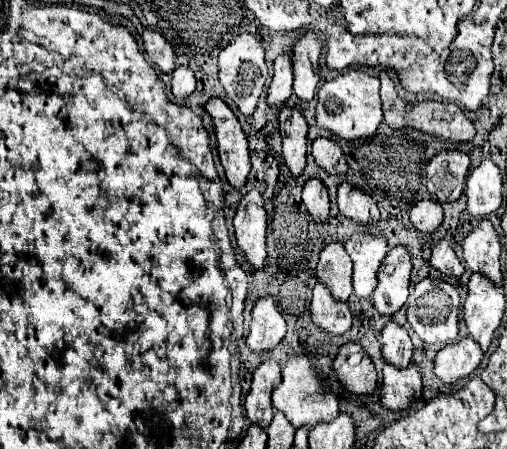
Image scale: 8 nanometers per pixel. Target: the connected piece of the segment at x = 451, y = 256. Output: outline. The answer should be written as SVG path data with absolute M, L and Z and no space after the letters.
M441 238L435 246L433 246L433 254L431 254L431 260L429 260L429 264L433 266L433 268L437 268L441 274L445 274L445 276L461 276L463 274L463 264L461 264L461 260L457 258L457 254L455 254L455 250L453 250L453 246L449 244L449 240L445 240L445 238Z

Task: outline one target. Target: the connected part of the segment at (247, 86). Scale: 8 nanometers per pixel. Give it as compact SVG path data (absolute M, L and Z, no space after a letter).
M239 32L233 36L227 48L221 50L219 54L219 82L225 88L227 96L237 104L237 108L245 114L251 116L257 100L263 92L263 84L267 80L267 64L265 64L265 50L263 44L249 32Z

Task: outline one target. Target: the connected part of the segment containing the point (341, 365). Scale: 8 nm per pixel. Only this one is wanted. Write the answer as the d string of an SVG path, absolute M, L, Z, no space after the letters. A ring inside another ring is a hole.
M347 342L339 348L337 360L333 362L333 370L339 378L339 382L343 382L343 386L353 392L353 394L371 394L377 386L377 370L373 360L367 356L367 352L361 348L361 344L357 342ZM351 354L363 354L361 362L351 366L347 360Z

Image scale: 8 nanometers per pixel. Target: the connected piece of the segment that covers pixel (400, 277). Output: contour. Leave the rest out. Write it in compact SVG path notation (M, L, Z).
M395 246L387 252L377 274L379 284L373 292L373 304L383 316L395 314L407 302L411 270L411 252L407 246Z

